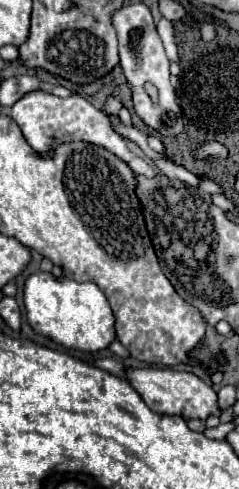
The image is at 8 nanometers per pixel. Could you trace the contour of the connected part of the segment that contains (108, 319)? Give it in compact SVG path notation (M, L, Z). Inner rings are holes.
M34 273L28 277L24 287L24 305L28 311L28 323L30 327L68 347L78 349L84 353L98 353L102 349L108 349L112 341L116 341L116 317L112 313L112 307L108 305L108 299L98 289L96 283L80 283L66 277L52 277L52 273Z

